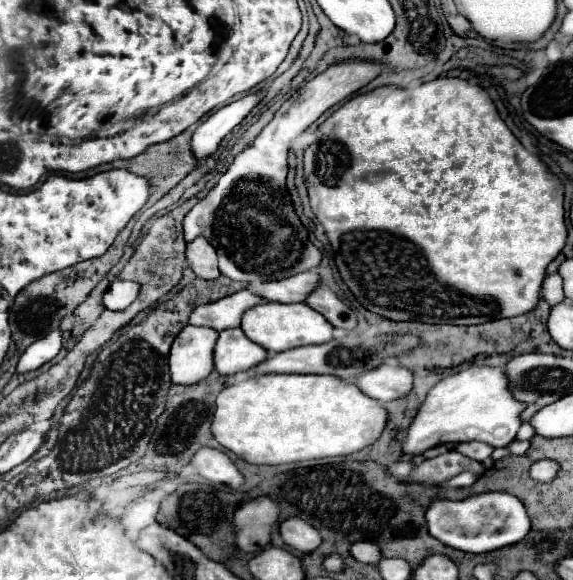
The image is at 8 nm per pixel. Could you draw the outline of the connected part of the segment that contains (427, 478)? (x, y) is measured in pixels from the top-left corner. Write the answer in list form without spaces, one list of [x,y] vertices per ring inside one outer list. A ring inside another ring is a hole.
[[[457,450],[445,452],[433,460],[419,462],[413,472],[403,478],[401,482],[411,484],[443,484],[445,480],[453,478],[459,472],[483,472],[483,466],[467,456],[461,456]]]

